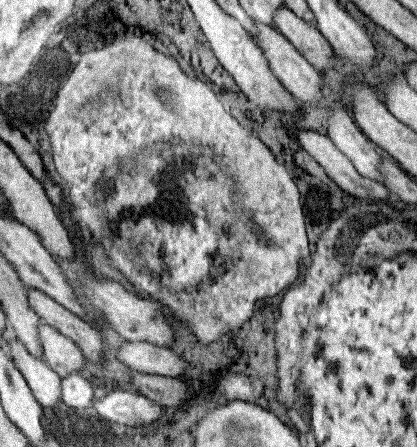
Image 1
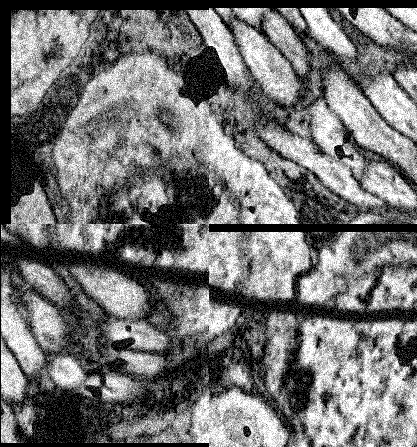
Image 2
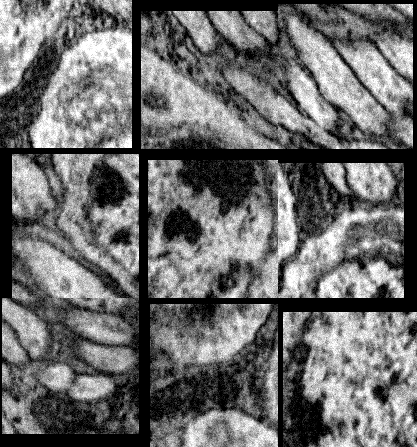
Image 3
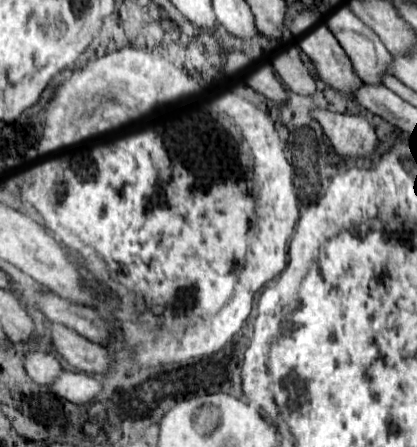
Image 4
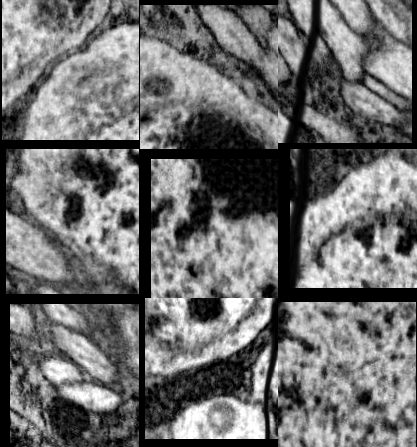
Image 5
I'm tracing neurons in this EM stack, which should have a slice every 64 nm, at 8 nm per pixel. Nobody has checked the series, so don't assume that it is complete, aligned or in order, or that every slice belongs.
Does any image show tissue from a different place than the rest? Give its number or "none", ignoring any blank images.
none

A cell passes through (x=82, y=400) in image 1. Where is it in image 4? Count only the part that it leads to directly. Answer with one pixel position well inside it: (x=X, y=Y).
(x=43, y=368)

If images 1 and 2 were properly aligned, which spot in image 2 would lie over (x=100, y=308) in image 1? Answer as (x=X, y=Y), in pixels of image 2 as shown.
(x=100, y=285)

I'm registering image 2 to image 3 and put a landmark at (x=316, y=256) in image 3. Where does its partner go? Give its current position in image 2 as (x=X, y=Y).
(x=331, y=263)

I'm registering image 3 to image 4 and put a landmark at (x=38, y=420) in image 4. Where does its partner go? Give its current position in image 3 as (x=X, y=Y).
(x=40, y=424)

